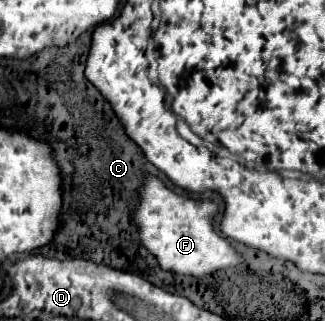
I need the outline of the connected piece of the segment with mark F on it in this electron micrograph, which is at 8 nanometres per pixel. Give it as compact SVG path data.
M146 176L136 210L138 212L134 214L140 222L140 240L158 258L164 270L172 270L176 274L204 276L214 270L236 266L240 262L238 252L212 228L212 216L218 210L214 202L200 202L178 196L168 190L158 178Z

